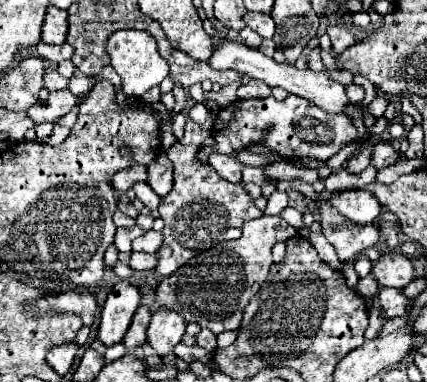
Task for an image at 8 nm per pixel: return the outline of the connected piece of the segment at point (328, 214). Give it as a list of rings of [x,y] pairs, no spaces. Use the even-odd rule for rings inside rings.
[[[320,200],[318,206],[320,206],[320,214],[322,214],[322,234],[336,248],[336,254],[342,264],[342,274],[344,274],[348,286],[356,288],[358,276],[348,266],[348,260],[354,254],[358,254],[366,248],[372,248],[378,242],[380,232],[376,228],[376,224],[366,224],[366,226],[350,224],[350,220],[346,220],[344,216],[338,216],[338,212],[334,212],[334,208],[326,208],[324,200]]]

